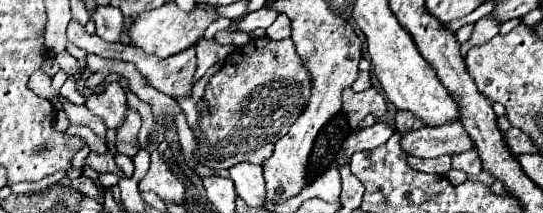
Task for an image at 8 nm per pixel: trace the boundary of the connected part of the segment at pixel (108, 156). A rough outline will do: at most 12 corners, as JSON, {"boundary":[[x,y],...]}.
{"boundary":[[111,152],[85,158],[83,168],[91,168],[99,174],[111,172],[125,177],[117,168]]}

